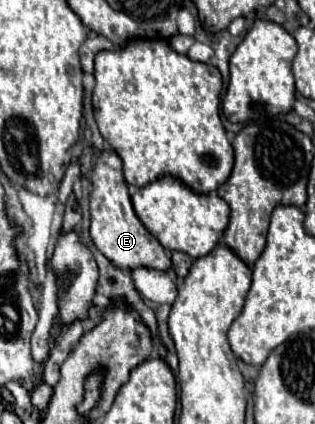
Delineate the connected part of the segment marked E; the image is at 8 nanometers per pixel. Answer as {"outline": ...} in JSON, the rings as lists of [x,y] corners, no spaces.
{"outline":[[[114,151],[98,155],[90,181],[92,181],[90,237],[94,245],[98,247],[98,251],[104,253],[112,265],[124,271],[132,271],[136,269],[136,265],[144,265],[144,267],[158,269],[158,271],[168,271],[172,263],[166,257],[164,247],[158,243],[158,239],[152,233],[146,231],[146,227],[140,223],[140,219],[134,213],[128,187],[124,181],[124,173],[122,173],[122,159]]]}

